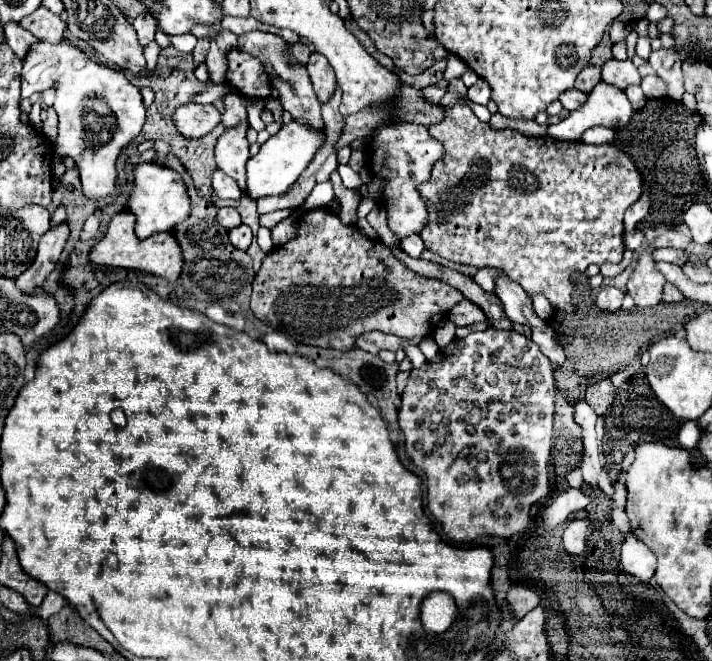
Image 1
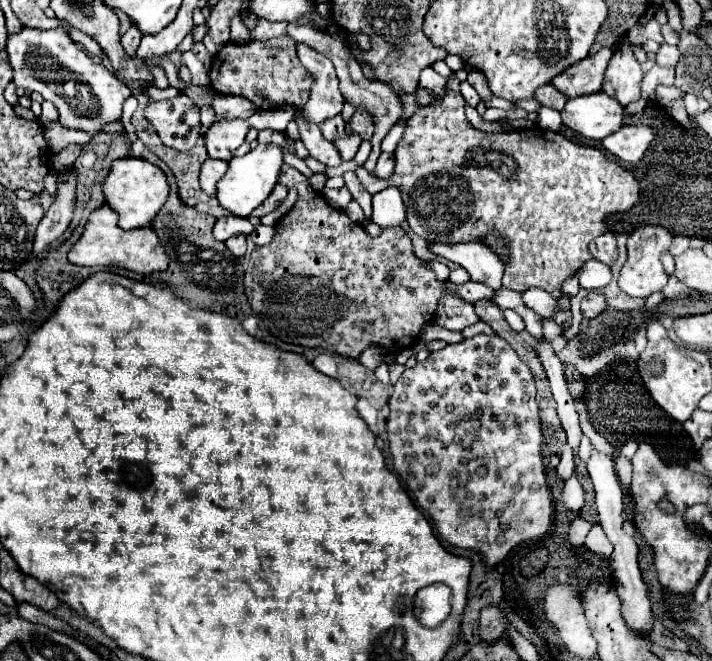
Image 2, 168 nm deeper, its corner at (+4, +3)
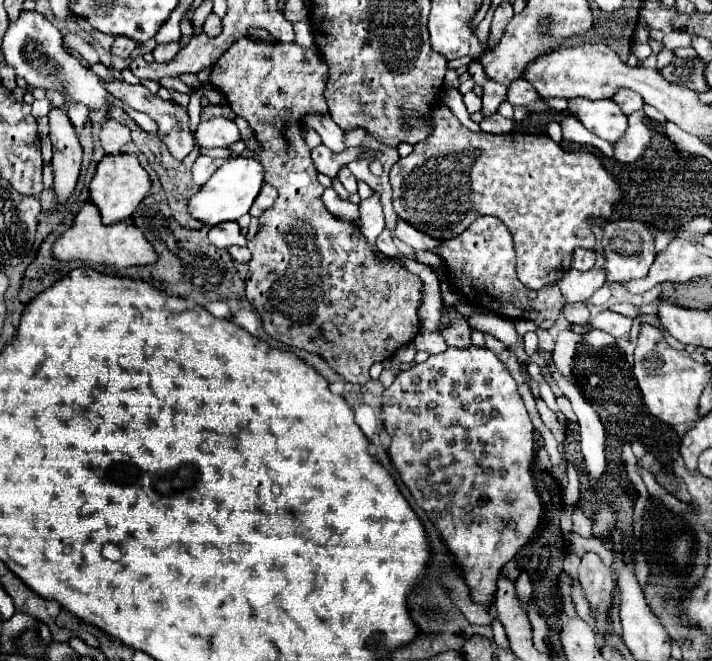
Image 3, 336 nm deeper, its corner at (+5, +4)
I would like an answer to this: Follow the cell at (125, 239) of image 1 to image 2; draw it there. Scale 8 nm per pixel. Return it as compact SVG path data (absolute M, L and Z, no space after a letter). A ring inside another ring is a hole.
M102 205L96 209L78 239L78 243L70 249L68 261L74 265L120 265L124 269L136 271L136 273L154 273L154 271L166 271L168 267L168 255L164 247L158 241L158 235L150 229L136 229L136 231L124 231L118 227L118 213L110 205Z

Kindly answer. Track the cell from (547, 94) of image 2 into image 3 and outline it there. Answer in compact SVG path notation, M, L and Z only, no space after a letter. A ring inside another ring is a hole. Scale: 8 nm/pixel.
M517 78L515 82L511 82L511 86L507 86L507 98L505 100L513 106L517 106L517 104L525 106L537 98L539 98L539 94L535 94L535 90L523 78Z

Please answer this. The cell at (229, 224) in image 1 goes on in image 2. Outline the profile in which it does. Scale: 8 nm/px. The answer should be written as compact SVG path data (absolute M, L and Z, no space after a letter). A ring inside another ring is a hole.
M228 215L228 217L220 217L214 223L214 237L218 241L226 241L232 235L250 235L254 231L254 225L244 219L244 217L236 217L236 215Z

